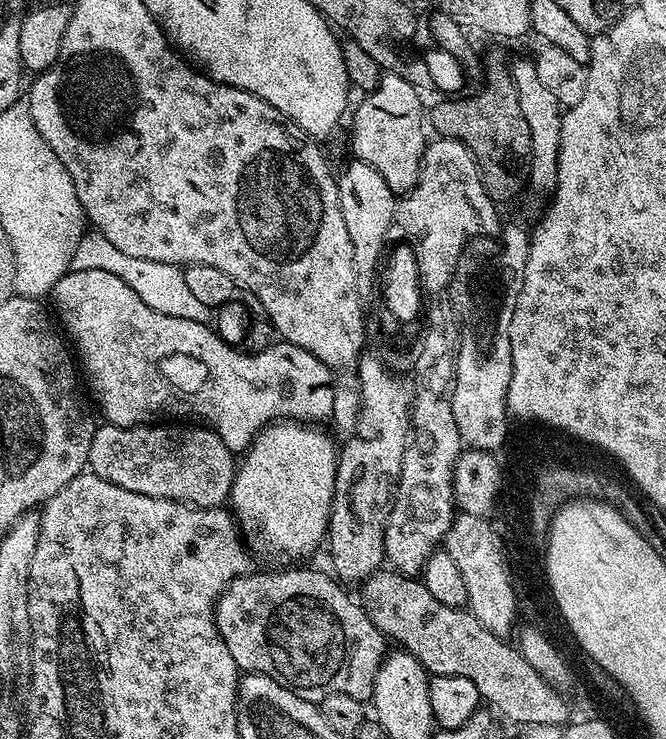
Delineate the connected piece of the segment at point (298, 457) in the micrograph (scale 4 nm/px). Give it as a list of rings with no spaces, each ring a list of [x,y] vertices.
[[[294,420],[273,422],[261,428],[243,453],[232,480],[230,508],[253,549],[308,556],[325,543],[336,485],[338,444],[320,428]]]

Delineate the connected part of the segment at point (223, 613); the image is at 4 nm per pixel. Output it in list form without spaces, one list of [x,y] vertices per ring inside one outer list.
[[[288,568],[285,572],[249,571],[247,576],[240,576],[236,580],[230,581],[224,588],[224,592],[216,599],[216,625],[220,631],[222,642],[226,646],[226,650],[230,650],[230,658],[234,658],[236,667],[245,673],[261,672],[264,676],[274,678],[274,682],[278,682],[284,688],[289,688],[294,694],[298,694],[298,698],[302,698],[303,700],[319,702],[324,696],[341,692],[342,694],[349,695],[356,700],[364,702],[371,697],[376,675],[380,669],[380,664],[385,658],[386,647],[384,648],[384,644],[386,645],[386,637],[384,633],[378,630],[378,626],[374,626],[374,622],[368,617],[363,607],[361,607],[355,599],[352,601],[351,598],[339,588],[341,585],[337,583],[327,571],[325,572],[326,573],[319,572],[316,568]]]

